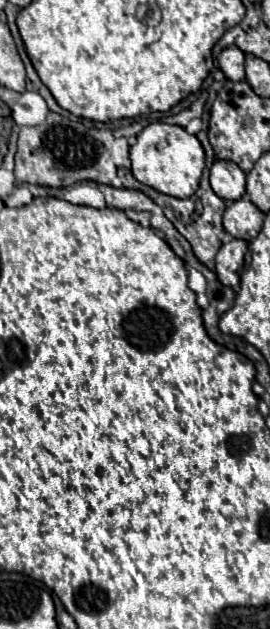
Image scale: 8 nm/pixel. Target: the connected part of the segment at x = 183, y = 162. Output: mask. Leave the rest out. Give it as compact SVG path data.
M156 122L146 126L138 138L136 144L130 148L130 160L132 160L132 174L138 182L174 196L174 198L190 198L198 190L198 182L204 170L204 150L196 136L188 134L180 126Z

